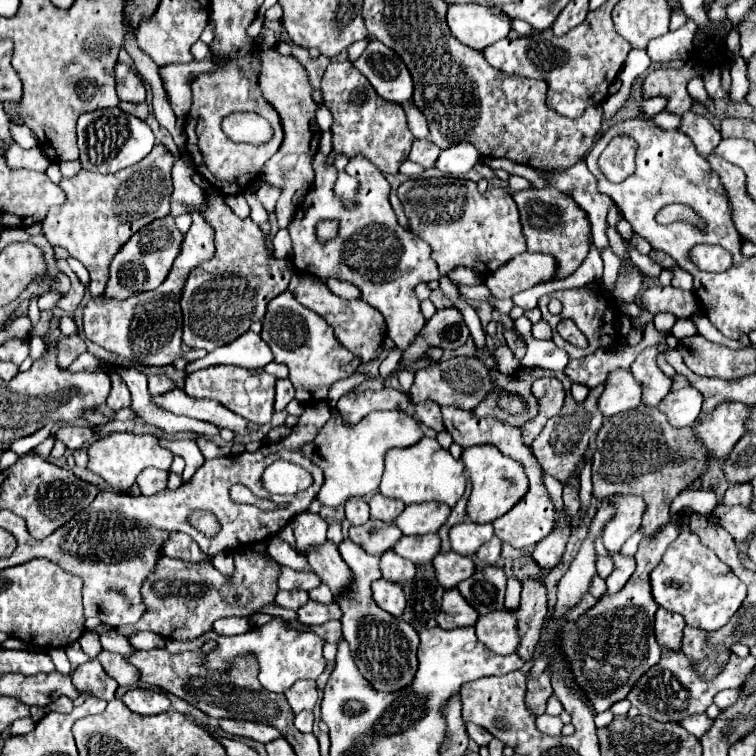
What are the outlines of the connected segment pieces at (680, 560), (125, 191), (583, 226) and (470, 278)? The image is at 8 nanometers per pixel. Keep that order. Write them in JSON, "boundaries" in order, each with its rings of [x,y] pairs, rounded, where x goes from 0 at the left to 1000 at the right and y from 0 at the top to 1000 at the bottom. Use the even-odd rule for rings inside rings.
{"boundaries":[[[[915,704],[899,706],[884,722],[870,751],[865,751],[860,759],[860,772],[870,802],[902,812],[910,828],[937,836],[960,828],[987,788],[984,772],[974,767],[966,751],[958,749],[958,743]]],[[[206,190],[201,201],[175,222],[138,233],[106,225],[101,233],[79,238],[79,249],[87,254],[87,270],[66,275],[56,294],[56,307],[69,325],[87,328],[95,341],[103,341],[116,354],[122,365],[116,384],[122,392],[138,386],[143,352],[148,339],[159,331],[159,323],[164,323],[175,307],[183,307],[201,291],[225,283],[228,217],[228,204],[214,190]]],[[[733,249],[722,251],[688,251],[680,254],[680,267],[685,270],[690,304],[698,320],[701,333],[722,333],[730,336],[738,344],[735,368],[754,365],[775,341],[778,336],[778,310],[780,310],[780,294],[775,291],[772,278],[767,278],[757,262],[746,259],[743,254]]],[[[604,353],[594,364],[593,368],[601,376],[614,376],[619,378],[628,378],[632,376],[640,376],[642,368],[638,368],[634,362],[630,362],[620,354]]]]}

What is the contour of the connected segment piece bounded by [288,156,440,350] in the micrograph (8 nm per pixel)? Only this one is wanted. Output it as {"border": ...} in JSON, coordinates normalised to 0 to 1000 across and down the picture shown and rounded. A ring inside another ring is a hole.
{"border":[[[471,206],[460,214],[458,230],[476,238],[476,270],[468,278],[450,272],[450,265],[439,257],[439,246],[447,235],[442,220],[418,220],[415,246],[407,251],[399,270],[392,275],[386,294],[381,296],[386,317],[386,349],[392,360],[407,360],[431,376],[434,368],[447,368],[468,376],[479,386],[479,397],[492,402],[513,429],[513,447],[532,463],[545,452],[545,444],[561,431],[556,397],[548,389],[548,378],[556,373],[579,370],[582,360],[569,341],[569,328],[542,304],[524,294],[524,283],[516,272],[516,243],[508,230],[481,206]],[[426,291],[447,294],[447,312],[423,320],[418,299]]]}

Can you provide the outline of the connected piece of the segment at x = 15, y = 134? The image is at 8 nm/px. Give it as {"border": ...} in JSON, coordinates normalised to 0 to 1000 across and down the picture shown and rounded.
{"border":[[[13,161],[13,175],[16,175],[16,183],[29,193],[29,196],[45,196],[48,193],[48,180],[42,177],[40,169],[34,169],[34,164],[19,164]]]}

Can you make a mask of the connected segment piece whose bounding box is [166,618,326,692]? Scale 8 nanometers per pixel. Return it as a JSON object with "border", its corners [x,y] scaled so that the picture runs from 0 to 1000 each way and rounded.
{"border":[[[365,817],[349,828],[339,828],[333,831],[333,836],[325,836],[317,841],[291,841],[283,833],[275,833],[257,847],[220,847],[220,860],[228,865],[259,860],[278,844],[288,847],[288,857],[270,876],[272,884],[302,884],[302,873],[307,873],[307,868],[333,862],[344,878],[341,899],[352,913],[360,913],[360,915],[378,915],[392,899],[399,899],[399,897],[418,899],[429,889],[429,881],[431,881],[431,873],[426,868],[429,847],[413,836],[392,836],[392,833],[378,831],[373,817]]]}

